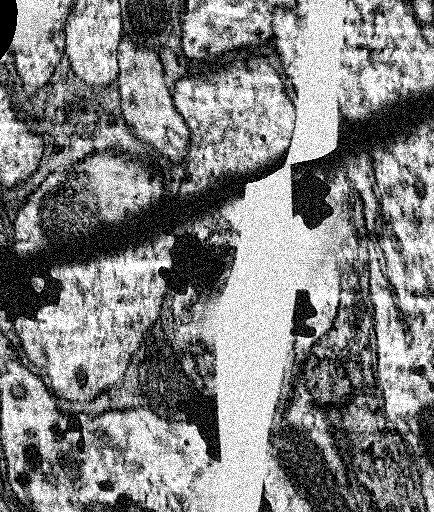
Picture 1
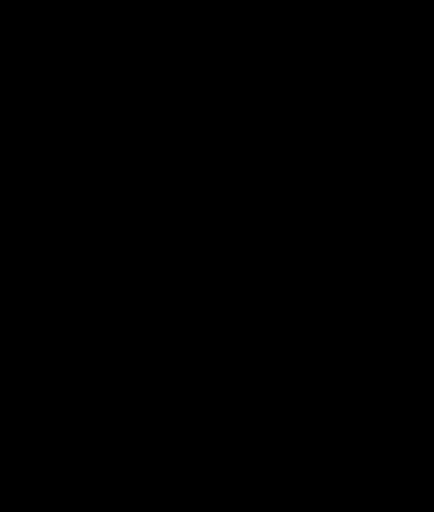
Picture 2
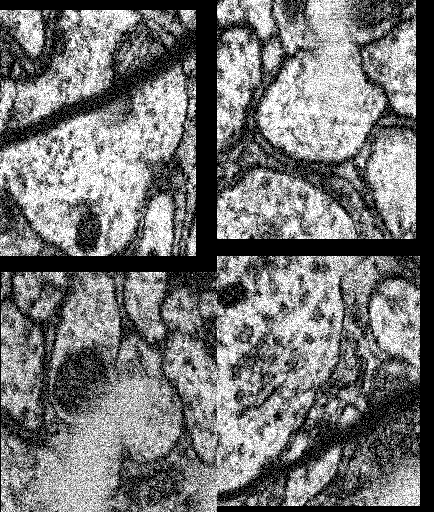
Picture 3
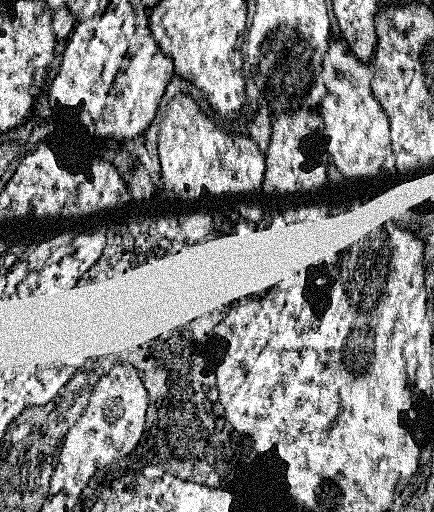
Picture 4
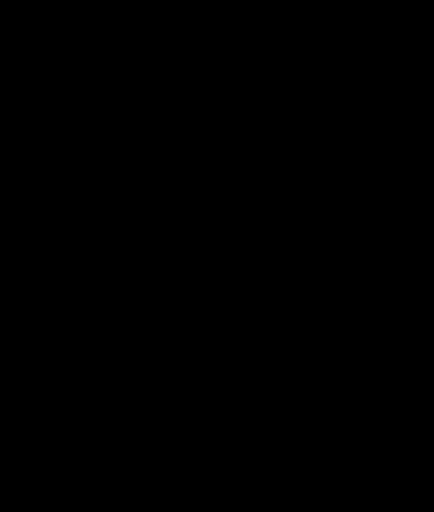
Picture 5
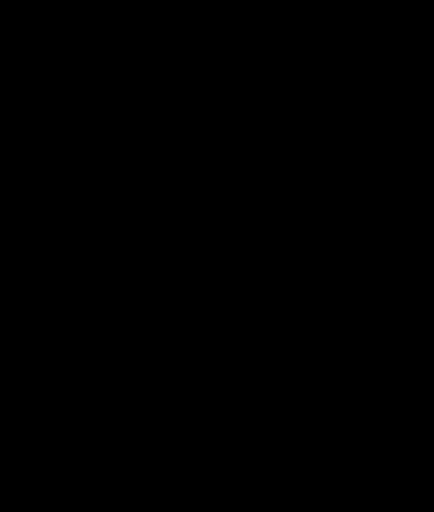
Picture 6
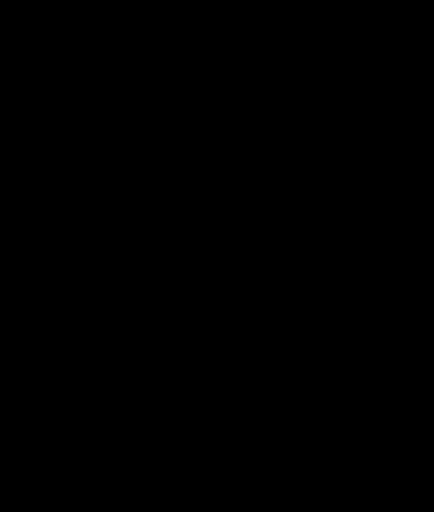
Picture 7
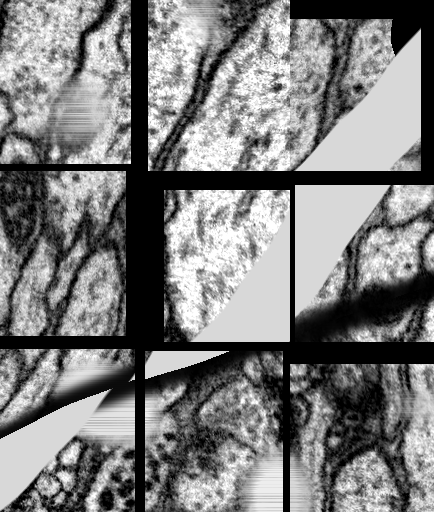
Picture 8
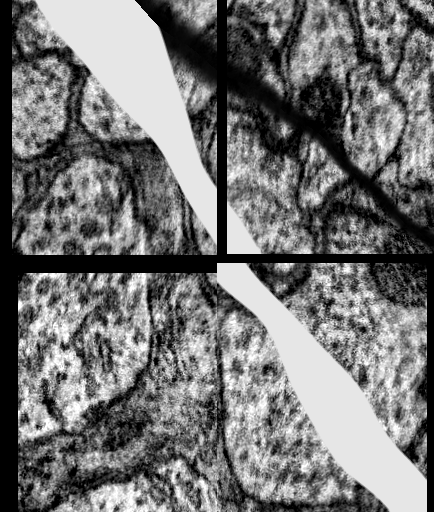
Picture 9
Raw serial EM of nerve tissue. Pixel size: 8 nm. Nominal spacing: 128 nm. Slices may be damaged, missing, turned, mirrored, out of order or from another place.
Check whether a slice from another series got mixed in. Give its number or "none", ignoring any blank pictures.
8

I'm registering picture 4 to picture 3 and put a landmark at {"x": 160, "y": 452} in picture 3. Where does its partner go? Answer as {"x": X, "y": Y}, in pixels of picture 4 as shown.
{"x": 366, "y": 163}

